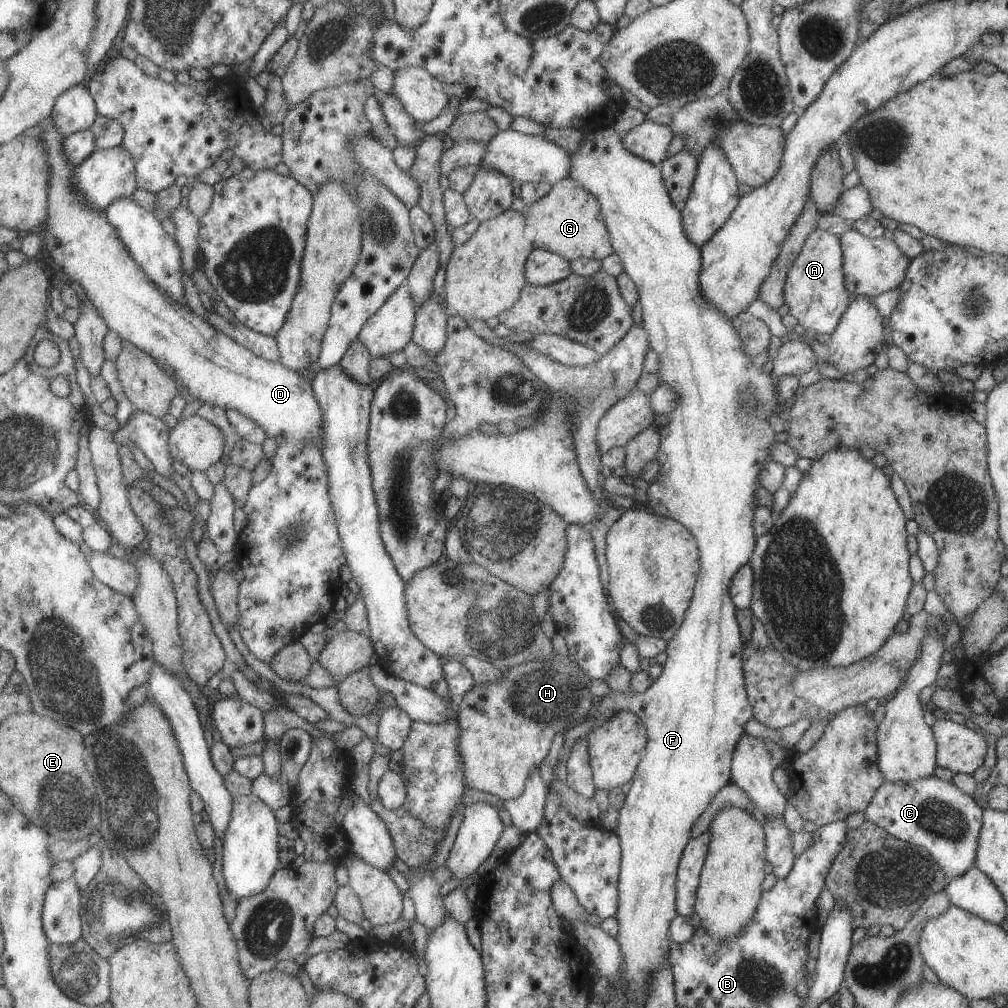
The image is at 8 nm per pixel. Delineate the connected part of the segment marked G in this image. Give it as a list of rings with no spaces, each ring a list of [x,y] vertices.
[[[568,176],[558,180],[539,200],[522,212],[525,229],[533,249],[561,255],[565,260],[578,258],[597,259],[613,253],[610,236],[604,225],[596,198]]]

